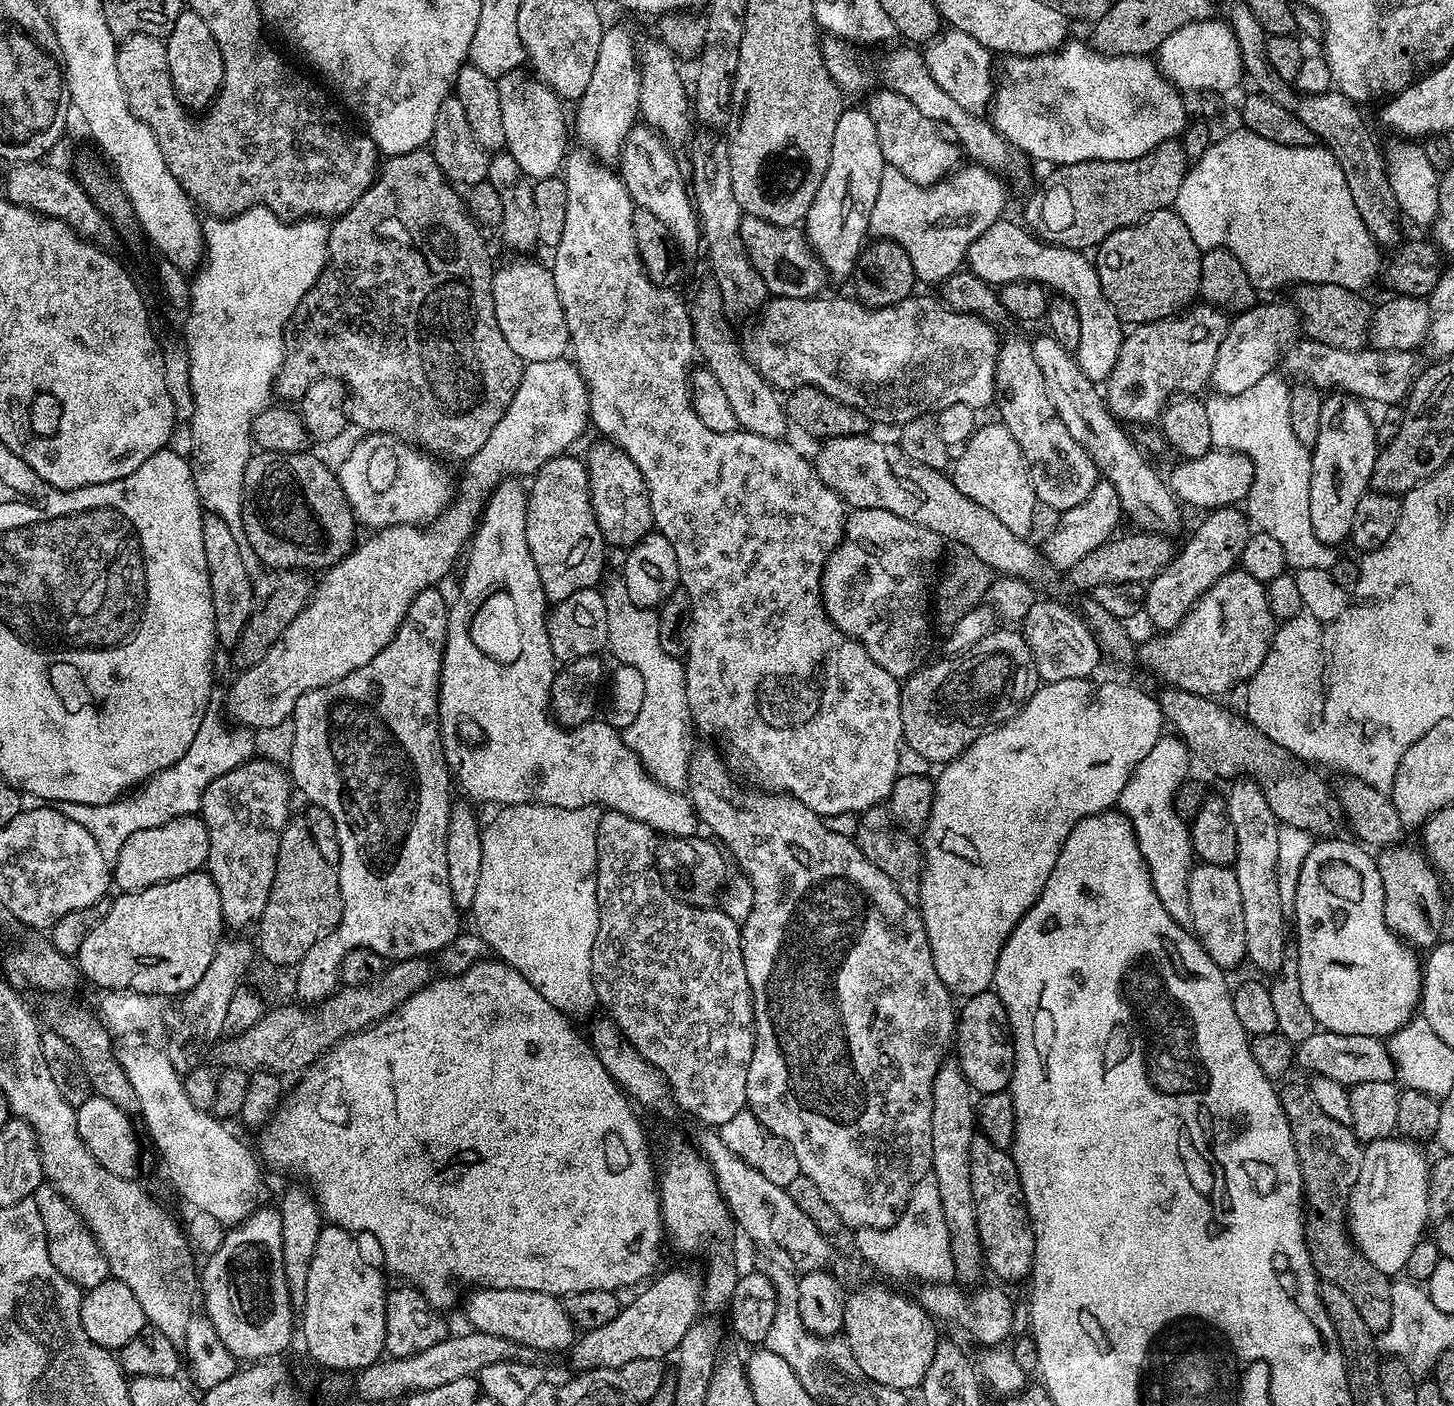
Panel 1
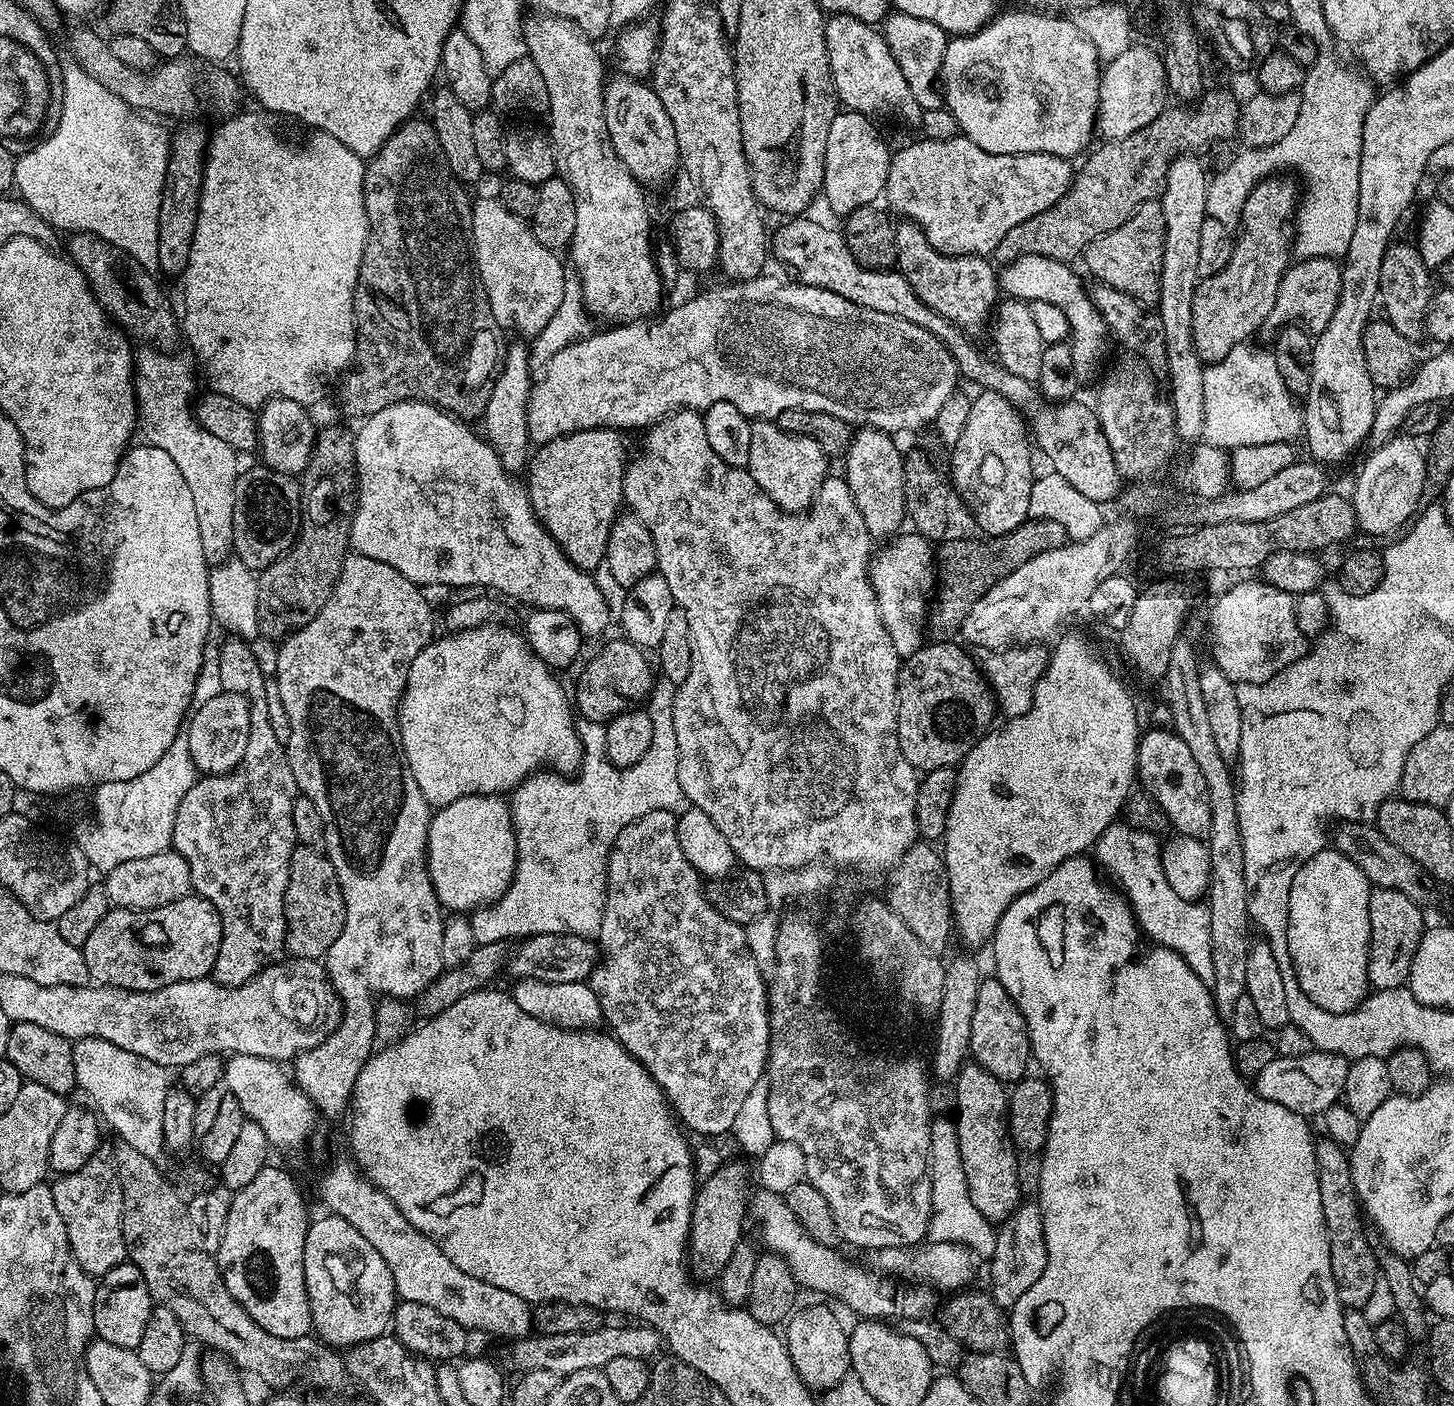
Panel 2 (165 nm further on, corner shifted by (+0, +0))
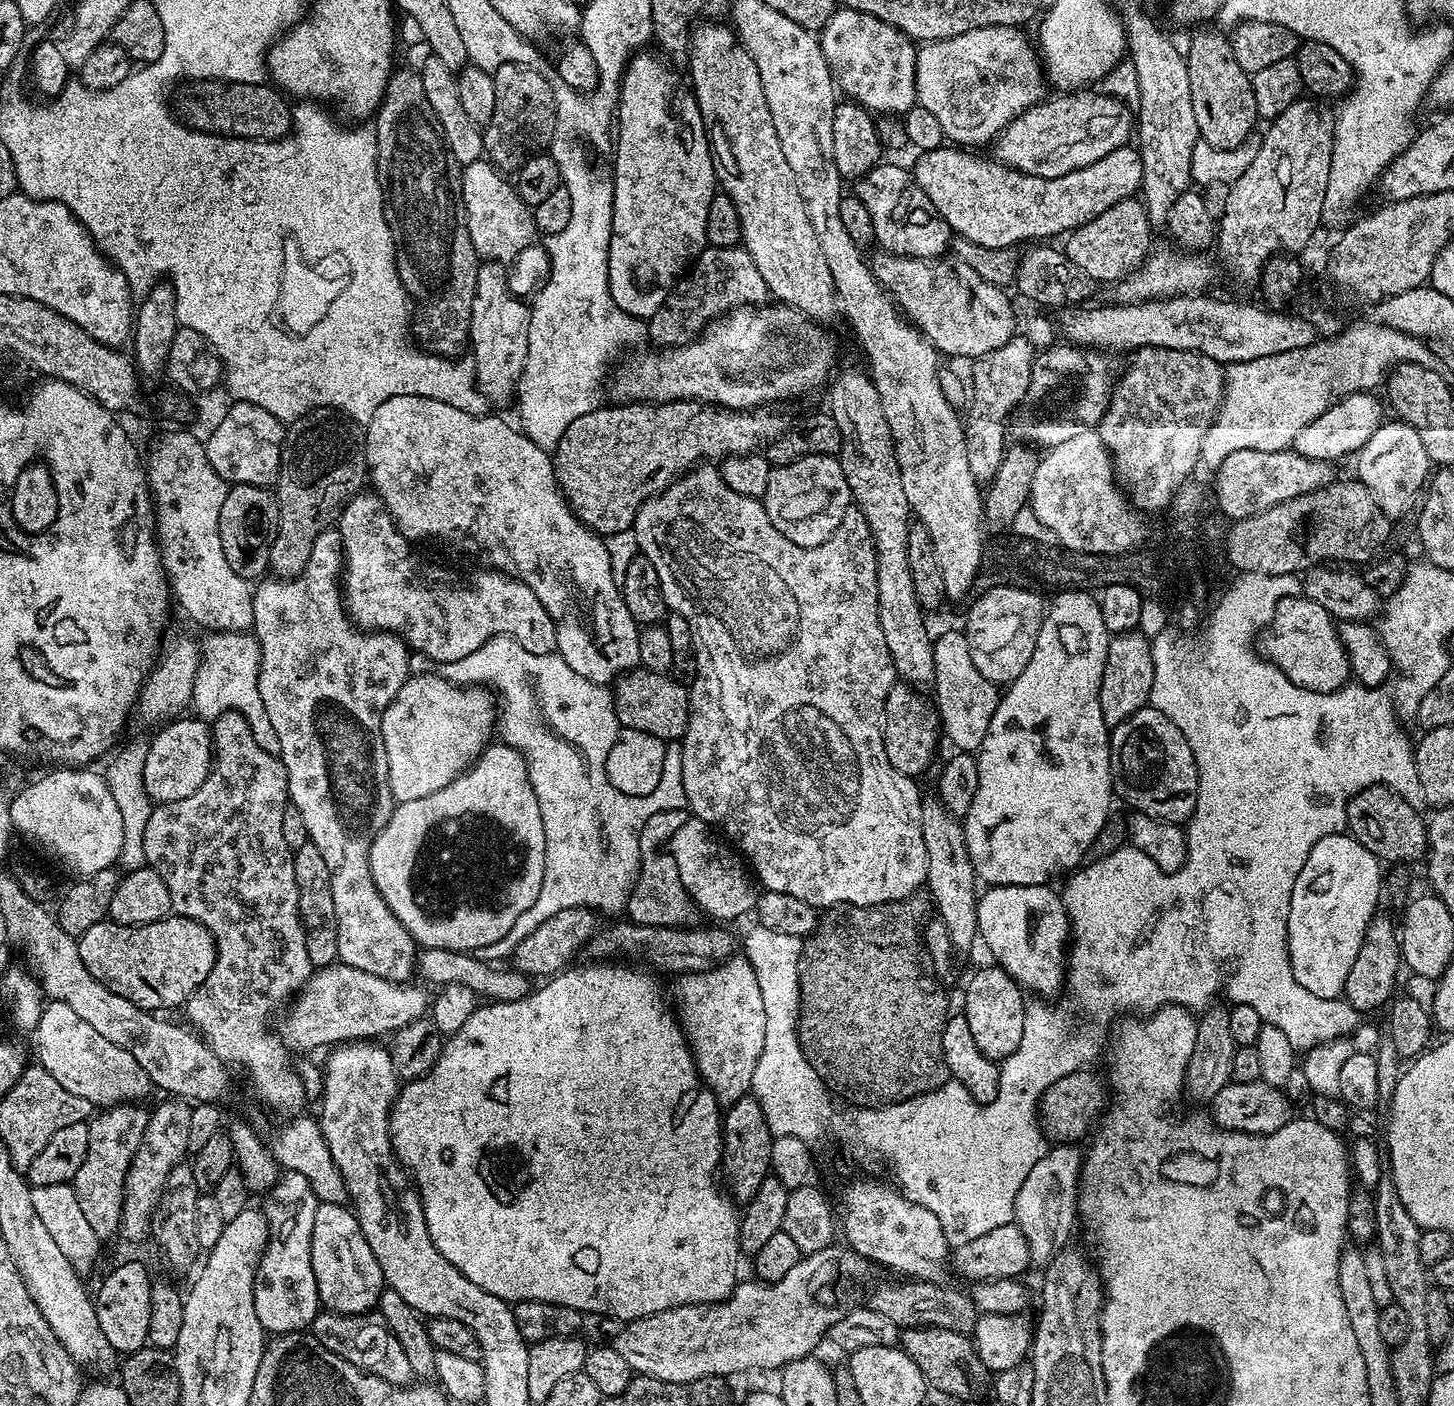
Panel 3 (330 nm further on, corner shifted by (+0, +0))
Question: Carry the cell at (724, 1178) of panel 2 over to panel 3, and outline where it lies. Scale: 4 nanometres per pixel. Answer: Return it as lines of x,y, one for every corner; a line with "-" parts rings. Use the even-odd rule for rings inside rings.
749,1094
738,1098
738,1102
727,1105
726,1111
722,1116
722,1135
724,1138
724,1150
722,1153
722,1180
726,1185
727,1191
730,1193
733,1201
747,1202
754,1198
754,1194
758,1194
758,1186
762,1186
762,1182
772,1171
772,1163
770,1162
770,1150
772,1149
772,1141
774,1139
770,1126
766,1126
766,1114
762,1114
762,1106
756,1101
756,1097

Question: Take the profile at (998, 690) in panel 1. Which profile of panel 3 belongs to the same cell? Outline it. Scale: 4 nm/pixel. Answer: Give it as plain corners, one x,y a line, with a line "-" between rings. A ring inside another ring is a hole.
897,682
893,684
884,703
886,758
890,758
890,766
894,766
894,770
913,778
920,778
931,766
936,743
942,740
942,725
937,709
920,696
923,695
911,684

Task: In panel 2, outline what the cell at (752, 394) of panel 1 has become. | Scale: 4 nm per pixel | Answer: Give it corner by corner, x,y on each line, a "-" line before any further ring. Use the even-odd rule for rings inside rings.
757,420
750,430
750,458
748,459
747,470
758,482
760,489
774,501
784,512
795,512
803,514
812,507
812,502
816,498
816,492
822,486
822,482
829,475
829,457
825,456
822,446
814,442
814,438
809,436
796,436
793,432
782,430
779,423
771,420

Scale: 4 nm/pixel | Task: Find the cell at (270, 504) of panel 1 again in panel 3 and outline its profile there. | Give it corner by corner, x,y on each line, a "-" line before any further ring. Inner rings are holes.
233,484
229,487
226,502
222,502
218,530
222,534
222,550
226,554
226,562
230,562
234,574
252,582
269,571
268,555
276,537
277,526
276,497
267,487
258,484

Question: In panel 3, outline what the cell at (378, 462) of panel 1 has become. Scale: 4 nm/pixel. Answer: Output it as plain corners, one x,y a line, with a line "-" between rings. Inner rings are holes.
395,396
394,398
386,398
386,402
382,402
382,406
378,406
378,410
374,410
374,418
370,418
370,422
366,425
364,434
364,453
366,454
366,462
368,463
368,476
370,477
371,487
374,489
377,496
382,498
384,505
388,507
388,512
392,515
392,520
396,523
396,529
403,534
410,542
417,542
416,540
449,540
452,544
469,544
472,548
477,548
478,551
484,552
484,556
489,565
495,571
505,572
508,576
515,576
517,580
521,580
524,584
530,586
530,590
534,590
534,594
538,594
538,602
542,602
542,606
546,606
546,614
550,614
550,618
554,618
554,626
558,634
558,642
556,643
556,652
566,662
566,666
570,666
570,670
574,670
574,674
582,674
582,678
586,678
595,684
603,684
605,686
611,685
613,681
624,675
626,672
631,672
633,668
640,664
640,655
638,654
638,646
640,645
640,628
636,620
630,614
630,610
626,610
626,602
624,595
620,592
620,585
618,583
618,576
612,573
612,556
608,553
605,537
598,536
591,532
588,527
581,522
577,516
572,512
568,501
564,499
564,494
561,492
559,486
556,485
556,471
552,465
552,457
543,448
539,448
537,444
530,439
530,437
523,435
519,427
507,424
504,420
499,420
495,414
487,416
471,416
462,410
458,410
454,406
446,406
446,402
438,402
430,398
422,398
421,396

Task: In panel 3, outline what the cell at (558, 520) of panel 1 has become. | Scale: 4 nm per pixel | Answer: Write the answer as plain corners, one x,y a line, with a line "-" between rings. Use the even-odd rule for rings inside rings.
671,400
668,404
620,402
612,406
616,408
608,407
601,406
574,418
551,453
556,485
563,492
573,514
591,532
605,538
616,536
627,528
629,531
635,525
636,515
644,501
670,487
676,477
701,462
720,462
725,457
755,453
760,443
763,445
771,441
785,427
783,418
768,406
737,410
702,404
699,400

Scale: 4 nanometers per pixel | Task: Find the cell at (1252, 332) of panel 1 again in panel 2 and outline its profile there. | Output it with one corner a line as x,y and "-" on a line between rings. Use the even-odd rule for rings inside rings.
1333,258
1300,260
1293,263
1279,283
1278,298
1267,315
1265,327
1279,330
1292,323
1308,324
1313,335
1326,328
1341,294
1341,265

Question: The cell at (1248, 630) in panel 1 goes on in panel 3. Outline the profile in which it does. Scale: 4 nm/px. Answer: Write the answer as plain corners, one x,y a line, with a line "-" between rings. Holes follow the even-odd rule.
1289,594
1276,603
1274,618
1258,636
1263,659
1276,664
1290,682
1311,692
1336,692
1350,680
1348,655
1340,641
1337,621
1303,594

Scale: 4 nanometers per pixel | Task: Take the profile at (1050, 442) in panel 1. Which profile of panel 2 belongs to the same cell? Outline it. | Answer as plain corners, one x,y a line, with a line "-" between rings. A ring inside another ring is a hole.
911,222
896,224
894,250
895,267
906,278
906,282
910,282
920,301
930,306
930,310
955,324
965,334
980,332
983,328
985,331
986,325
993,319
1002,292
998,272
995,267
992,269
991,259
942,254
930,246
920,227

